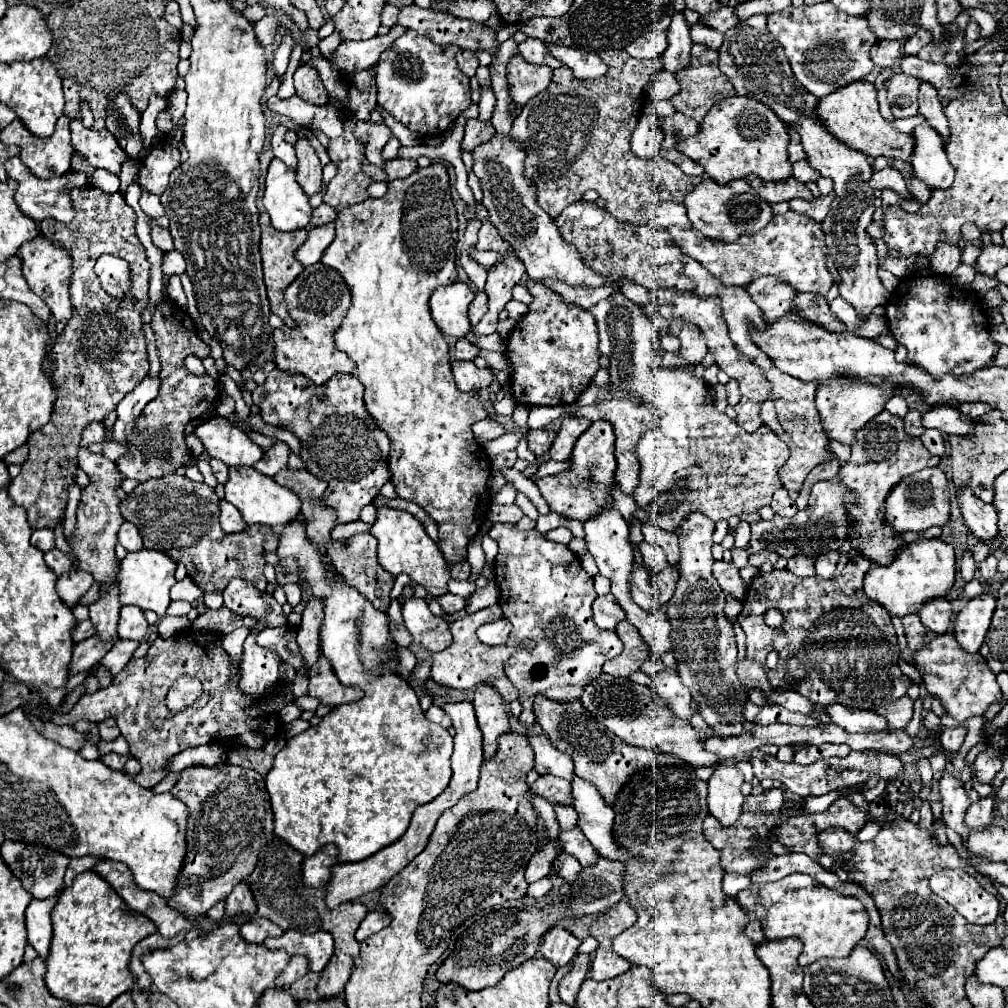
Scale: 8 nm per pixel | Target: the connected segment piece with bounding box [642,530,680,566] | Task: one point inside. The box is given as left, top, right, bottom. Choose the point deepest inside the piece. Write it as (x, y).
(668, 542)

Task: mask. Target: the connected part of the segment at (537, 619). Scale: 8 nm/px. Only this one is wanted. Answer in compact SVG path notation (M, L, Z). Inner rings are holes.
M494 524L488 532L496 542L498 542L498 556L494 560L494 574L496 582L502 590L500 594L500 606L504 616L512 622L512 632L508 638L506 646L516 648L518 642L532 638L538 642L534 650L514 650L514 654L504 662L504 672L510 678L510 682L520 690L520 704L522 704L522 714L520 714L520 724L522 726L532 726L536 724L536 716L532 710L532 702L538 694L554 700L554 702L572 702L578 700L582 690L602 674L604 662L616 658L622 652L622 642L616 636L616 632L600 630L596 628L592 620L592 602L596 600L596 590L594 590L594 580L592 576L586 574L586 570L580 566L580 558L570 552L568 546L546 540L538 530L522 532L516 530L512 524Z

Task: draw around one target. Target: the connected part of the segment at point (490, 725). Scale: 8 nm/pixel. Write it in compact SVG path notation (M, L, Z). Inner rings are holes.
M480 684L476 688L472 706L474 706L474 712L476 712L478 726L482 730L484 760L488 760L498 750L498 742L496 742L498 736L510 730L508 714L506 714L506 708L504 708L500 694L488 684Z

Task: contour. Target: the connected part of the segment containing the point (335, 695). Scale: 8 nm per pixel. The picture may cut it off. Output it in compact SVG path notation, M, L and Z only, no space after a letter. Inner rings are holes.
M320 648L320 658L318 662L310 668L308 672L310 676L310 696L316 696L322 700L322 704L328 706L340 706L340 704L348 704L348 702L356 702L364 696L364 692L358 686L344 686L332 664L324 658L322 648Z

